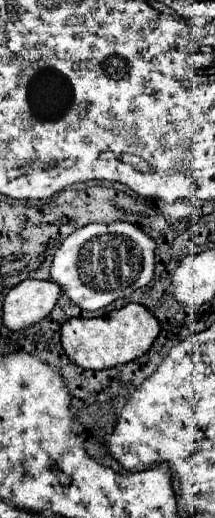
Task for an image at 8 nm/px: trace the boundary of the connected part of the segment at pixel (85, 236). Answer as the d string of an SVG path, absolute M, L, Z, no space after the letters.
M88 224L72 232L56 250L50 280L56 282L76 306L94 312L130 296L154 278L154 248L156 242L134 224Z

